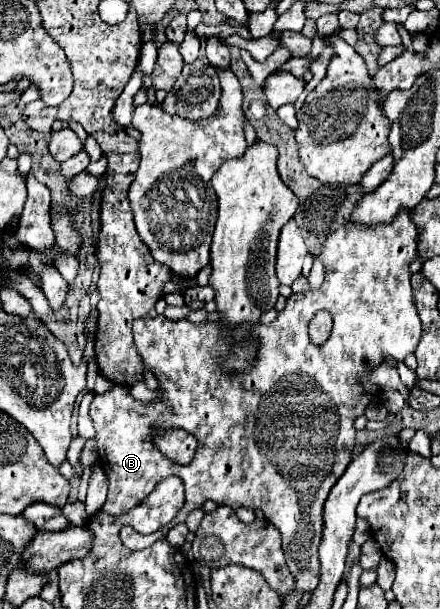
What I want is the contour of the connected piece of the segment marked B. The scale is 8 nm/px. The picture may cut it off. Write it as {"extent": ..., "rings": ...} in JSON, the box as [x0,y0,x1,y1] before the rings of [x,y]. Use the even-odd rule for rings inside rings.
{"extent":[89,210,421,592],"rings":[[[399,210],[399,214],[395,216],[393,222],[389,224],[377,224],[377,226],[365,226],[365,224],[347,224],[347,226],[341,226],[339,230],[335,230],[333,234],[327,236],[325,244],[323,244],[323,250],[319,254],[319,258],[323,260],[325,264],[325,282],[319,290],[307,290],[307,292],[301,292],[301,294],[291,294],[287,298],[287,306],[277,314],[277,318],[269,324],[261,324],[257,322],[255,326],[253,324],[239,324],[235,328],[227,328],[227,326],[219,326],[219,322],[203,322],[203,324],[193,324],[189,322],[187,318],[185,320],[169,320],[165,318],[163,314],[155,316],[155,318],[139,318],[139,322],[135,322],[133,326],[133,338],[135,338],[135,346],[139,350],[139,356],[145,364],[147,370],[151,370],[159,384],[161,384],[161,394],[163,398],[159,402],[139,402],[135,400],[127,388],[123,386],[113,386],[109,392],[105,394],[95,394],[91,406],[89,406],[89,416],[95,424],[95,442],[97,442],[97,452],[99,452],[99,462],[101,466],[105,468],[107,476],[109,476],[109,494],[107,494],[107,500],[103,504],[103,512],[107,514],[115,514],[115,516],[121,516],[125,512],[129,512],[133,506],[141,504],[149,494],[151,490],[157,486],[157,482],[161,482],[163,478],[167,476],[179,476],[185,484],[185,506],[181,508],[181,512],[167,524],[163,526],[159,532],[151,534],[151,536],[143,536],[139,532],[135,532],[131,526],[123,526],[121,528],[121,542],[129,548],[129,550],[143,550],[143,548],[149,548],[155,540],[167,536],[167,532],[175,526],[175,524],[181,524],[185,522],[187,514],[195,508],[201,508],[207,500],[213,500],[217,502],[219,506],[231,506],[233,510],[237,510],[239,506],[247,506],[247,508],[259,508],[263,510],[265,518],[281,532],[281,538],[283,538],[283,552],[285,552],[285,558],[287,558],[287,566],[291,570],[291,574],[295,576],[295,586],[297,590],[301,592],[311,592],[315,590],[315,580],[319,580],[319,558],[317,558],[317,548],[319,548],[319,542],[321,542],[321,536],[323,536],[323,502],[327,500],[327,494],[331,490],[331,486],[335,486],[335,482],[339,480],[339,474],[343,474],[343,470],[347,468],[347,464],[351,462],[351,452],[353,452],[353,444],[355,444],[355,418],[365,414],[367,406],[369,404],[380,404],[381,390],[373,384],[369,384],[369,378],[365,374],[365,368],[363,368],[363,360],[369,360],[371,364],[379,364],[383,362],[386,356],[392,357],[396,361],[404,361],[404,359],[415,352],[415,346],[421,338],[421,320],[417,316],[417,310],[415,310],[415,304],[413,304],[413,292],[411,292],[411,282],[409,282],[409,264],[413,262],[413,258],[417,258],[417,246],[415,246],[415,234],[417,234],[417,226],[411,218],[413,210]],[[319,310],[327,310],[331,316],[333,316],[333,332],[329,336],[329,340],[321,346],[315,346],[311,340],[309,340],[309,334],[307,334],[307,324],[309,320],[315,316],[315,312]],[[245,340],[259,340],[259,350],[255,354],[255,360],[253,360],[253,366],[247,370],[247,372],[223,372],[221,368],[221,360],[227,358],[227,354],[231,354],[233,346],[239,344],[239,342],[245,342]],[[151,426],[177,426],[177,428],[183,428],[187,432],[191,432],[199,446],[197,446],[197,454],[193,458],[191,464],[187,466],[179,466],[171,460],[167,460],[151,442]]]}

